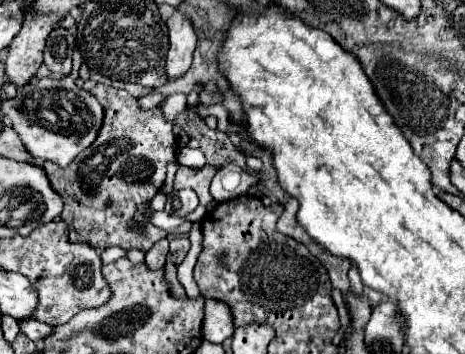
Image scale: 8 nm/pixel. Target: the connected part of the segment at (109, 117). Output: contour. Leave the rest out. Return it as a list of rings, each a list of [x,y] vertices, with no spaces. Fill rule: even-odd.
[[[98,83],[92,91],[90,91],[100,105],[104,107],[104,121],[102,121],[102,129],[98,131],[98,137],[94,141],[94,145],[90,145],[88,149],[84,149],[68,167],[58,167],[54,163],[44,163],[44,171],[50,179],[52,189],[62,197],[64,201],[64,209],[60,219],[80,237],[80,241],[86,241],[90,245],[94,245],[94,249],[102,251],[106,247],[118,245],[126,251],[130,249],[140,249],[140,251],[150,251],[154,243],[170,237],[170,231],[158,229],[152,223],[142,223],[142,235],[130,231],[130,223],[134,217],[134,211],[140,203],[144,203],[148,197],[146,195],[156,195],[164,183],[166,177],[166,167],[168,163],[176,163],[176,151],[178,151],[178,143],[172,131],[172,123],[168,123],[162,115],[162,111],[158,107],[154,109],[140,109],[136,97],[132,97],[128,91],[122,89],[114,89],[112,86]]]

